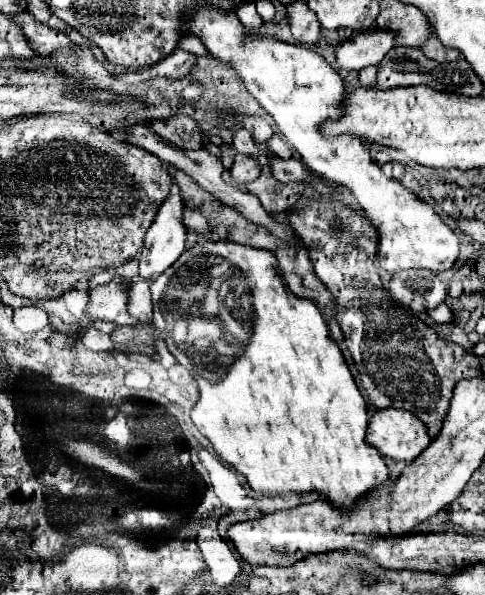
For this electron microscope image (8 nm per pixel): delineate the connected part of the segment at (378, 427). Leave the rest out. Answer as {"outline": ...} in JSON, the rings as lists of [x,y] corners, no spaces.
{"outline":[[[386,407],[374,411],[370,417],[366,441],[374,445],[380,455],[410,463],[432,439],[428,435],[428,427],[414,413]]]}

